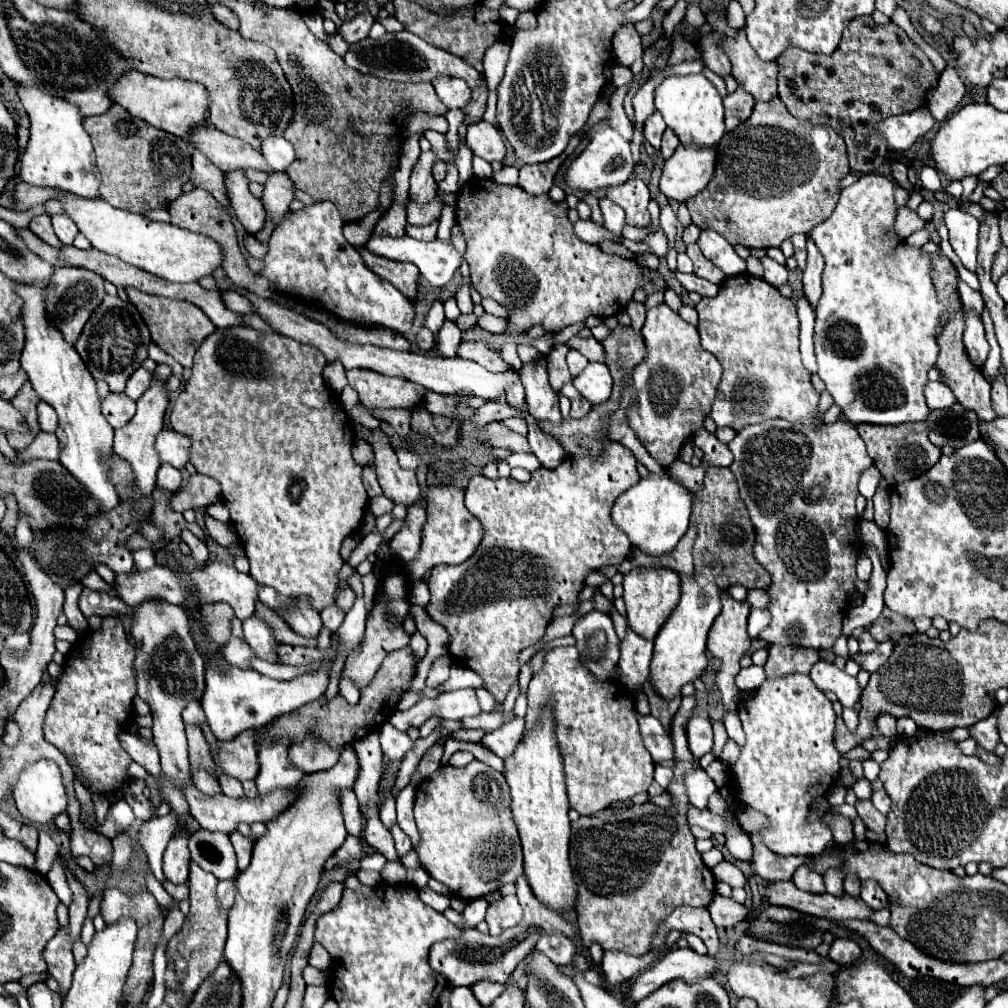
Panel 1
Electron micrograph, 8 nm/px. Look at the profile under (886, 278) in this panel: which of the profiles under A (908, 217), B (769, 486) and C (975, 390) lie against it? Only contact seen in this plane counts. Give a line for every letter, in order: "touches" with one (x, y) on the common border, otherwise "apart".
A: touches (894, 226)
B: touches (848, 421)
C: touches (938, 335)

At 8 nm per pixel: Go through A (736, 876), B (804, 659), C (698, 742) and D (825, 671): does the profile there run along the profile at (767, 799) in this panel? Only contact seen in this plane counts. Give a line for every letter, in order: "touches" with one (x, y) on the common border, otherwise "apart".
A: apart
B: touches (788, 673)
C: apart
D: touches (814, 683)

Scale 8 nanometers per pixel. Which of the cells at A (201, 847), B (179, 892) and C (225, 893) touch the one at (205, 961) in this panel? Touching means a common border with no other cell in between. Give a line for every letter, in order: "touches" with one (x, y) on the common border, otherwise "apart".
A: touches (205, 869)
B: touches (189, 890)
C: touches (218, 901)

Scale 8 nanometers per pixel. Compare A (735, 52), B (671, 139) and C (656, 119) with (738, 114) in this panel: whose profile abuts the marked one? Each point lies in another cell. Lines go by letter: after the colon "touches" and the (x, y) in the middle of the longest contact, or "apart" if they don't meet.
A: touches (747, 92)
B: apart
C: apart

